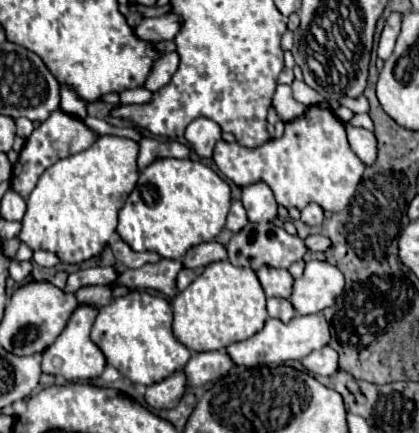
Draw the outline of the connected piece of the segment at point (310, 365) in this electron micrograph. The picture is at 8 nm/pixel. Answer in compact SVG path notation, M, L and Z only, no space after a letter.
M325 346L321 350L315 350L311 352L309 356L305 356L301 360L301 364L313 372L313 374L321 374L321 376L331 376L339 370L339 354L331 348L331 346Z

